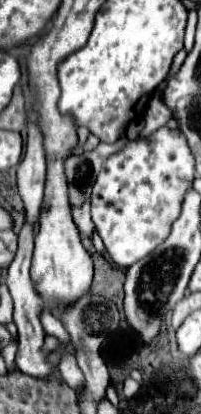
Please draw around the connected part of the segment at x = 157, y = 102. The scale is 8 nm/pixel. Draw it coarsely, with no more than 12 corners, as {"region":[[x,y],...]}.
{"region":[[154,94],[144,112],[145,126],[140,136],[165,125],[171,110]]}

